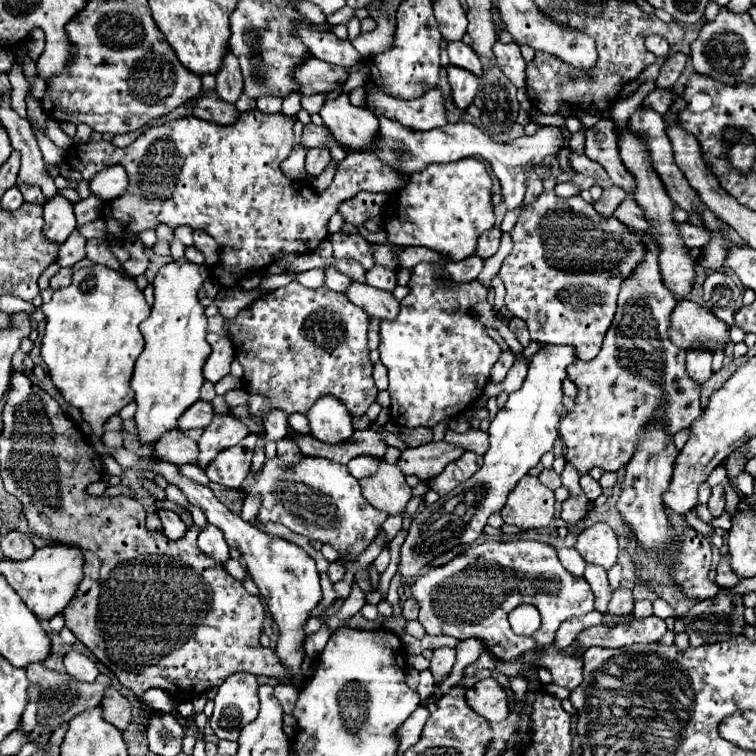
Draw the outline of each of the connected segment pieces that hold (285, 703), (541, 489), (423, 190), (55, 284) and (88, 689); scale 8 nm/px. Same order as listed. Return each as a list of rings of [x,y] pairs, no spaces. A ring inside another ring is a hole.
[[[276,685],[274,687],[274,697],[280,701],[284,713],[292,713],[294,703],[298,699],[298,689],[294,685]]]
[[[526,475],[500,513],[506,525],[518,525],[524,529],[542,529],[548,527],[554,515],[554,491],[544,487],[538,477]],[[530,483],[534,483],[534,487]]]
[[[474,157],[432,165],[414,173],[404,191],[392,197],[382,213],[386,243],[372,245],[374,263],[396,271],[400,267],[396,253],[412,245],[424,245],[450,261],[462,261],[468,255],[474,255],[478,237],[494,227],[490,187],[492,179],[486,173],[484,163]]]
[[[60,269],[52,279],[50,279],[50,287],[56,291],[56,289],[62,289],[62,287],[68,287],[72,283],[72,269]]]
[[[30,667],[26,671],[30,685],[36,685],[40,691],[40,699],[38,699],[38,713],[36,719],[42,727],[42,733],[54,733],[56,729],[60,729],[64,723],[70,723],[72,717],[76,717],[78,713],[82,713],[82,709],[92,709],[100,705],[100,699],[104,695],[104,691],[110,685],[110,677],[108,675],[98,675],[96,683],[84,683],[84,681],[76,681],[66,673],[58,673],[58,671],[50,671],[46,667]]]

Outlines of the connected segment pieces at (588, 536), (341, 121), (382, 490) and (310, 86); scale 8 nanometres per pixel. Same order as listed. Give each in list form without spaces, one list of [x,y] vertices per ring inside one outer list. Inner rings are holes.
[[[596,523],[578,535],[576,549],[580,551],[586,563],[610,569],[612,565],[616,565],[618,539],[606,523]]]
[[[340,95],[336,99],[326,99],[320,117],[324,119],[324,125],[330,129],[330,133],[336,137],[336,141],[350,151],[370,151],[370,149],[378,149],[372,147],[374,141],[380,135],[380,121],[376,115],[372,115],[372,111],[368,111],[366,107],[352,107],[348,101],[348,95]]]
[[[380,461],[378,471],[370,477],[360,479],[364,499],[388,515],[400,515],[400,511],[410,501],[410,487],[396,465]]]
[[[310,57],[310,59],[306,59],[306,63],[296,67],[294,75],[296,75],[296,83],[300,83],[302,95],[332,93],[338,87],[342,89],[348,79],[346,67],[338,67],[338,65],[320,61],[316,57]]]

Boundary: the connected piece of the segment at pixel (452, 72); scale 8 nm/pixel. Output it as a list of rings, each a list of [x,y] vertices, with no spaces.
[[[450,65],[448,67],[448,83],[450,83],[450,89],[452,89],[452,99],[454,99],[454,105],[458,109],[468,109],[468,105],[472,103],[474,95],[476,95],[476,89],[478,89],[478,83],[480,79],[460,67],[454,67]]]

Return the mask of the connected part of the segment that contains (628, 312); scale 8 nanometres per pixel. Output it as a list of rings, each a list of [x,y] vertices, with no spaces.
[[[642,235],[648,247],[648,255],[644,263],[634,271],[634,275],[624,281],[618,297],[618,311],[614,317],[612,327],[604,337],[602,351],[596,359],[588,363],[572,363],[568,365],[566,373],[568,379],[576,385],[578,397],[576,407],[568,411],[558,427],[558,433],[566,445],[566,461],[578,469],[580,475],[588,473],[592,467],[600,467],[604,471],[620,471],[632,459],[638,447],[638,433],[646,425],[664,427],[670,435],[686,429],[694,419],[702,415],[700,409],[700,387],[692,383],[684,371],[686,351],[676,347],[668,337],[670,327],[670,313],[676,307],[674,295],[664,287],[658,269],[658,247],[652,243],[648,235]]]

